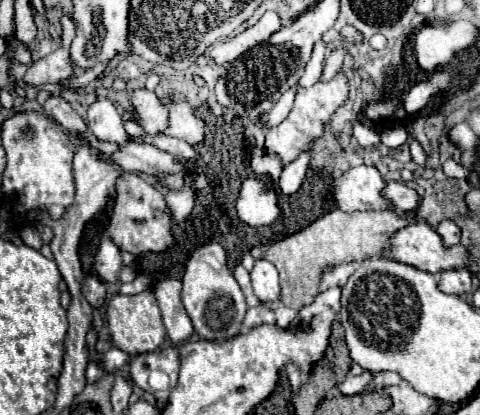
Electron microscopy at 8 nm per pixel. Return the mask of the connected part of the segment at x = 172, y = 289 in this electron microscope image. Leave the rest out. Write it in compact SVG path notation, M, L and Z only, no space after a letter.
M164 278L154 287L154 294L162 312L162 322L166 326L166 334L174 344L190 338L194 332L192 322L180 300L180 288L182 282L178 278Z

